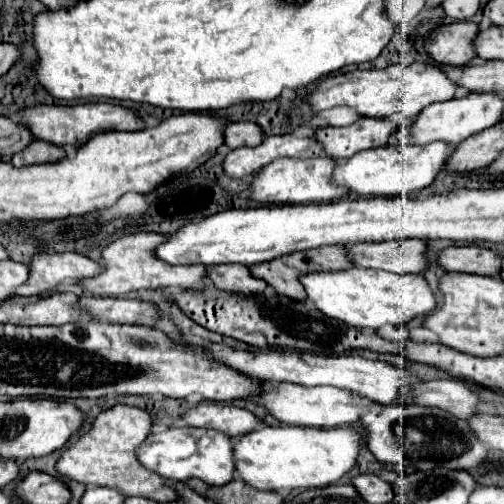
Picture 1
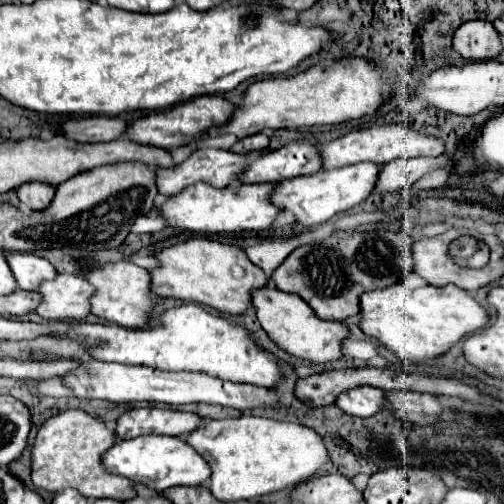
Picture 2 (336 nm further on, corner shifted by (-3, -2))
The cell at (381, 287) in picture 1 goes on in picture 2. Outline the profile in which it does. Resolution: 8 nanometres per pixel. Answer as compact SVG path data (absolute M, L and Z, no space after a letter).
M402 281L392 287L368 291L360 297L360 329L392 349L404 361L424 361L446 353L456 341L482 329L488 323L488 313L474 297L456 285L434 287L426 285L410 289Z

